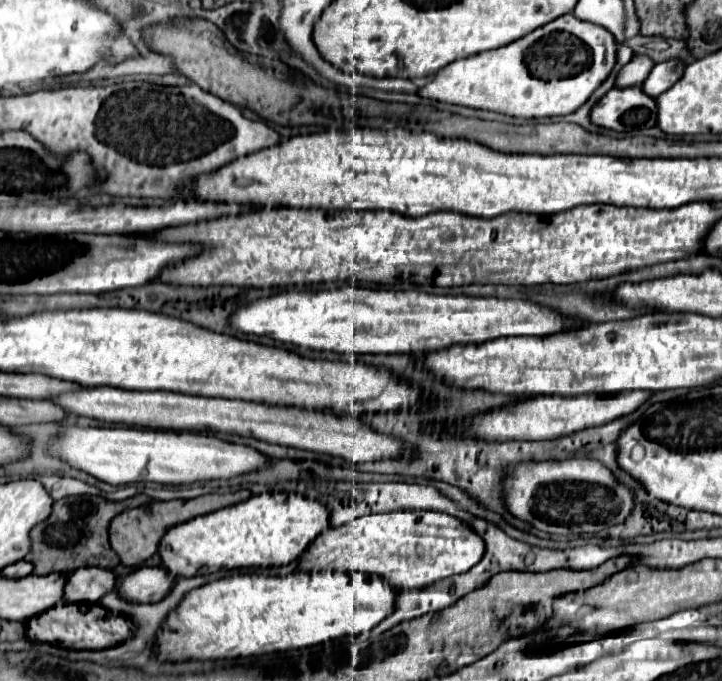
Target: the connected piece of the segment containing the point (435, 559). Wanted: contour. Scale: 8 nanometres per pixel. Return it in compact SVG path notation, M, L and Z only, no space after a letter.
M393 511L383 515L365 515L353 519L347 525L325 529L301 555L299 571L361 571L369 575L383 577L395 591L405 589L423 589L433 585L439 579L461 575L469 571L483 557L483 539L475 535L465 523L451 515L431 513L431 511Z

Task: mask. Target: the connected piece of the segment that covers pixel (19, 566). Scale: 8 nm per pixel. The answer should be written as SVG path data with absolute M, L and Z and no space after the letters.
M19 561L19 563L7 565L7 567L1 571L1 575L5 575L5 577L13 577L13 579L17 579L17 577L25 577L25 575L29 575L29 573L33 573L33 565L27 563L27 561Z

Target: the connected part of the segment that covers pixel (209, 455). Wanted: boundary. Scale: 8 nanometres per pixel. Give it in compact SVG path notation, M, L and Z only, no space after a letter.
M65 427L59 439L49 445L51 455L69 465L87 471L89 475L111 483L153 481L161 485L187 485L195 481L231 479L237 475L261 471L271 463L271 457L249 445L227 443L213 435L193 431L151 431L151 429L101 429L101 427Z

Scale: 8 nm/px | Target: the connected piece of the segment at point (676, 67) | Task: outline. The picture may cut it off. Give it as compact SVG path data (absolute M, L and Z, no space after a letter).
M663 61L663 63L653 65L647 79L641 83L643 93L651 97L661 95L663 91L667 91L667 87L671 87L679 79L679 75L683 73L683 67L685 65L679 61Z

